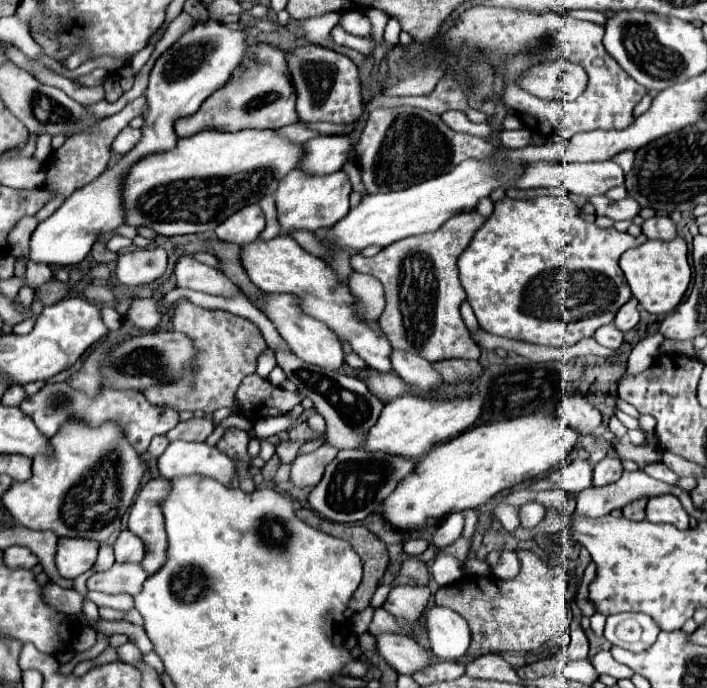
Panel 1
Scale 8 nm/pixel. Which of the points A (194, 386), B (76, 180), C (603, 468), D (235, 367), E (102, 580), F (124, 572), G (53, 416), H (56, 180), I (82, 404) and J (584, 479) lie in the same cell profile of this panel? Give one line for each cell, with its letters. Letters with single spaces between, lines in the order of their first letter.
A D
B H
C
E F
G I
J

